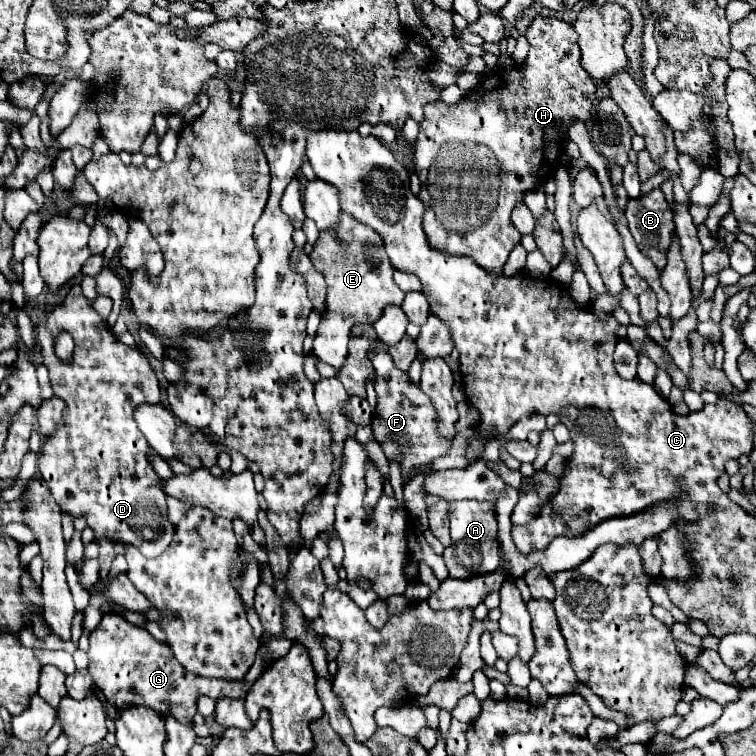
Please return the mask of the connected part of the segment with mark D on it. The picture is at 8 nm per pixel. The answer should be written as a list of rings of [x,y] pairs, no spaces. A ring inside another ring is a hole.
[[[78,284],[70,288],[62,304],[44,306],[34,330],[38,352],[44,366],[50,370],[54,394],[68,406],[62,420],[64,424],[60,424],[60,428],[46,440],[38,458],[38,470],[46,480],[54,500],[64,514],[72,518],[84,518],[86,524],[94,530],[96,542],[104,536],[110,540],[120,540],[124,544],[134,544],[146,558],[160,556],[172,542],[174,526],[166,516],[166,492],[162,492],[164,480],[154,472],[152,462],[148,460],[150,444],[136,428],[138,424],[134,424],[134,408],[138,408],[138,404],[160,402],[160,382],[150,368],[148,358],[136,348],[130,348],[114,338],[98,312],[94,312],[94,308],[88,304]],[[60,330],[70,332],[76,344],[70,360],[60,360],[54,354],[54,336]]]

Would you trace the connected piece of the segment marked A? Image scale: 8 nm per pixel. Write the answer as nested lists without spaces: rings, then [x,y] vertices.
[[[462,500],[450,502],[450,532],[452,544],[444,550],[444,562],[452,578],[472,578],[494,572],[500,566],[500,552],[496,544],[496,512],[492,504]]]

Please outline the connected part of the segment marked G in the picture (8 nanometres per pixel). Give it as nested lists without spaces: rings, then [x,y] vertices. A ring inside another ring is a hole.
[[[106,614],[98,628],[92,630],[88,658],[88,670],[94,678],[94,684],[100,688],[108,704],[116,708],[146,704],[160,714],[166,714],[170,710],[184,724],[192,724],[198,696],[206,694],[218,700],[224,696],[246,696],[248,692],[248,686],[244,686],[242,680],[228,682],[186,672],[186,668],[182,668],[178,660],[174,660],[168,644],[158,642],[146,628],[138,628],[118,614]]]

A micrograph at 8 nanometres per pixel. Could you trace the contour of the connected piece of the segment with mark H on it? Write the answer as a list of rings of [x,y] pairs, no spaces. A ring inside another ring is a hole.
[[[536,16],[526,30],[530,42],[524,64],[514,68],[496,68],[480,84],[462,96],[458,104],[426,104],[420,122],[420,134],[414,144],[414,168],[420,176],[420,200],[426,206],[424,232],[430,244],[442,252],[470,256],[486,272],[502,272],[510,250],[520,244],[520,232],[510,220],[510,212],[522,202],[524,192],[544,184],[560,166],[562,128],[592,118],[596,86],[580,66],[578,32],[566,20],[556,16]]]

